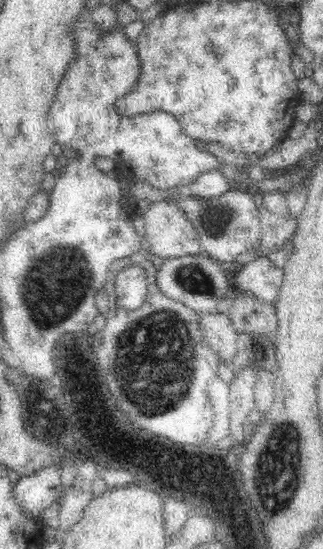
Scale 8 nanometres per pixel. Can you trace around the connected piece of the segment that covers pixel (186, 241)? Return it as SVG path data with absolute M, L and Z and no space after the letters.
M158 202L142 207L141 218L144 221L144 241L149 243L151 252L161 257L181 257L199 255L202 247L193 224L175 202Z

